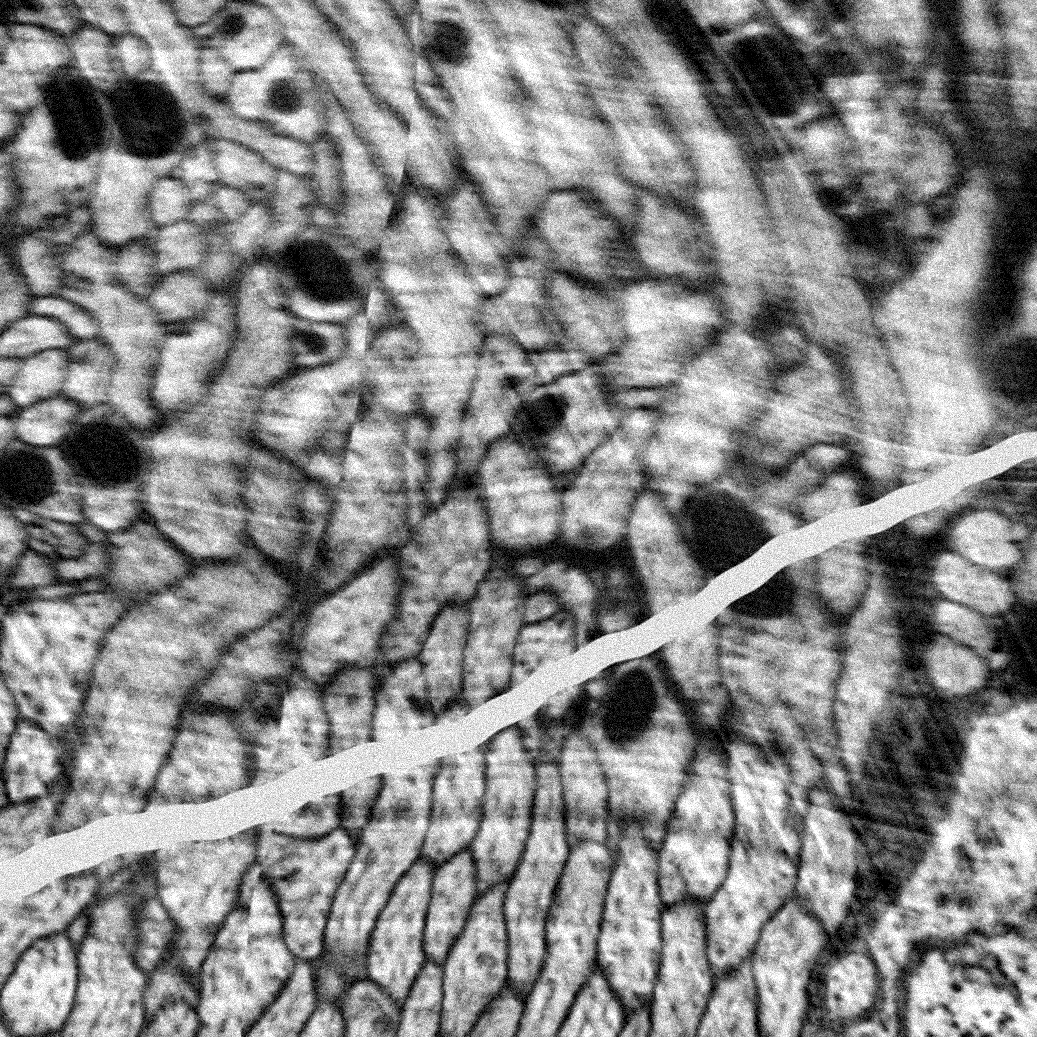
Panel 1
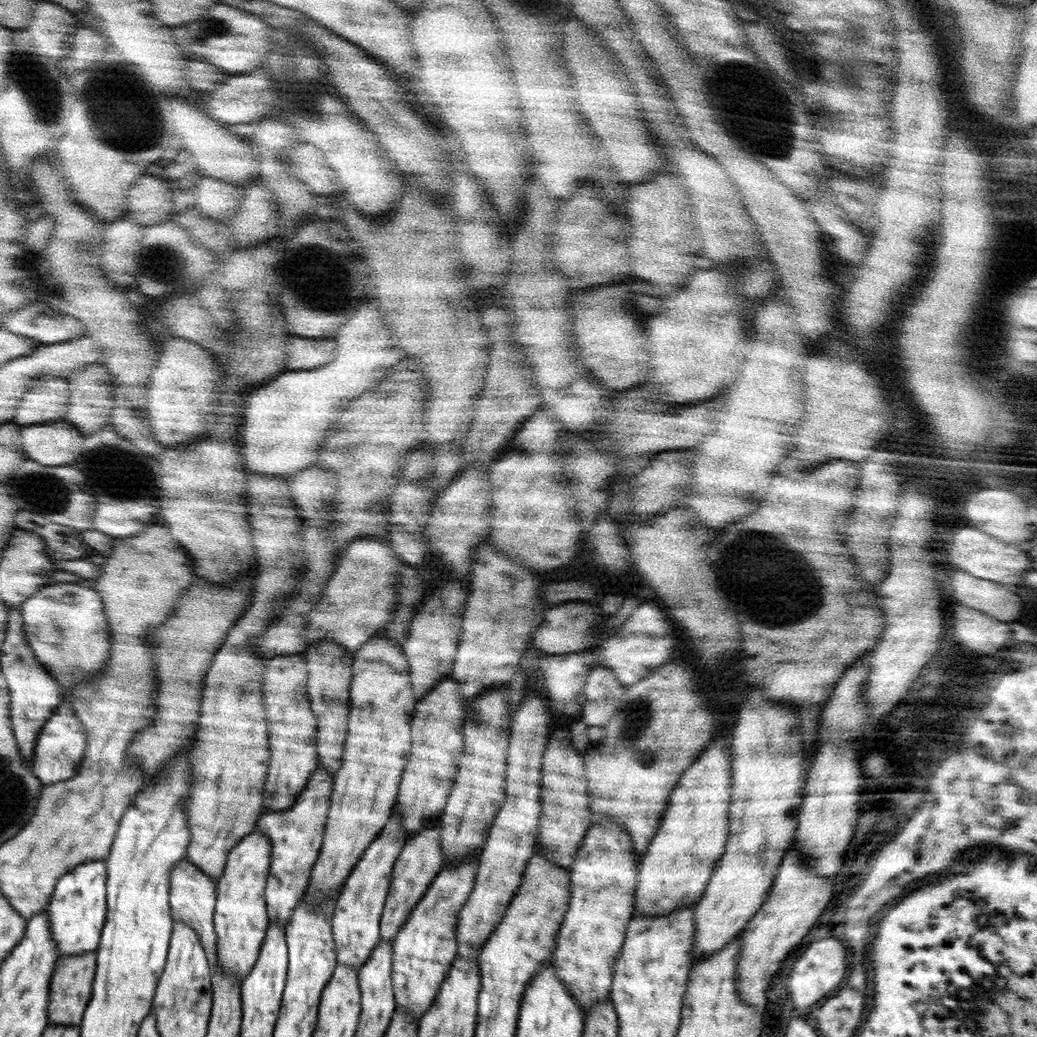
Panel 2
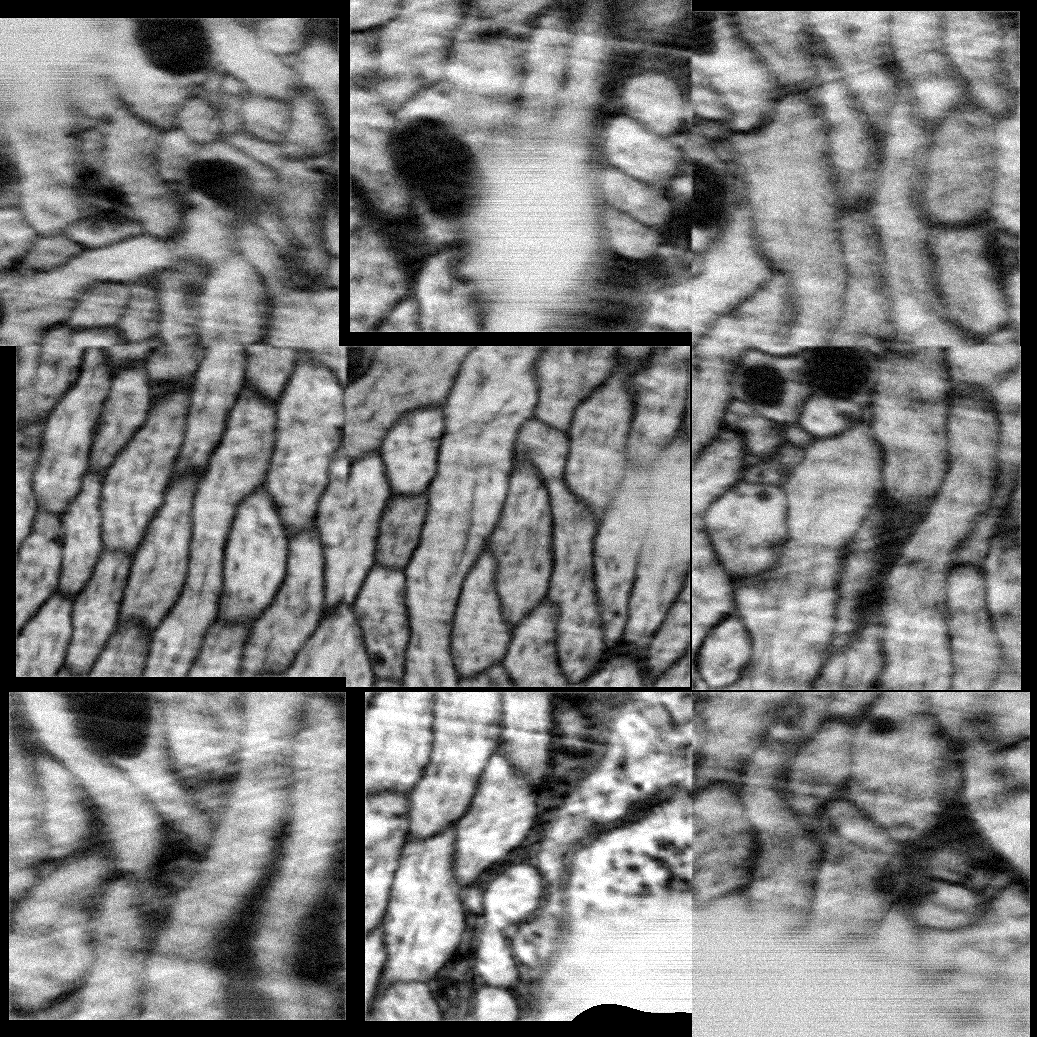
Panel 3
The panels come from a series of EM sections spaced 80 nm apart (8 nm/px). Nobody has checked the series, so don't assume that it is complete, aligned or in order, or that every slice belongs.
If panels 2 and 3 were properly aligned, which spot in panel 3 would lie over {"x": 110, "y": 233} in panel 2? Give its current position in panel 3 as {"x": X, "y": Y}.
{"x": 166, "y": 148}

